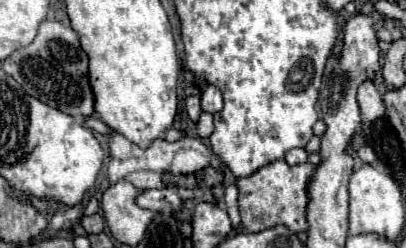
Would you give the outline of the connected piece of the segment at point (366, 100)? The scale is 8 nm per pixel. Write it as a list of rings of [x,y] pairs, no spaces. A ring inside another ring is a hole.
[[[363,82],[357,92],[357,102],[361,106],[361,118],[363,122],[373,122],[385,114],[383,106],[383,92],[371,82]]]

